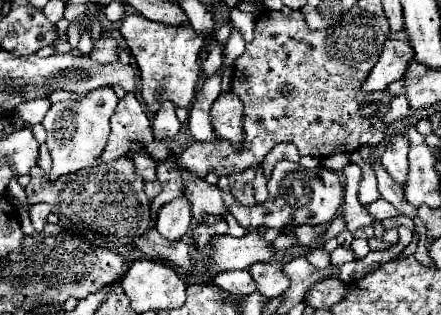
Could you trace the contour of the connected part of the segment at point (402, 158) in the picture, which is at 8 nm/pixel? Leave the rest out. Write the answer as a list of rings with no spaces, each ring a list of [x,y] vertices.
[[[394,134],[386,142],[384,154],[380,158],[380,162],[386,168],[386,172],[390,174],[390,178],[394,182],[398,182],[400,186],[406,186],[406,180],[408,180],[408,158],[406,158],[408,148],[410,148],[410,144],[406,142],[406,136]]]

